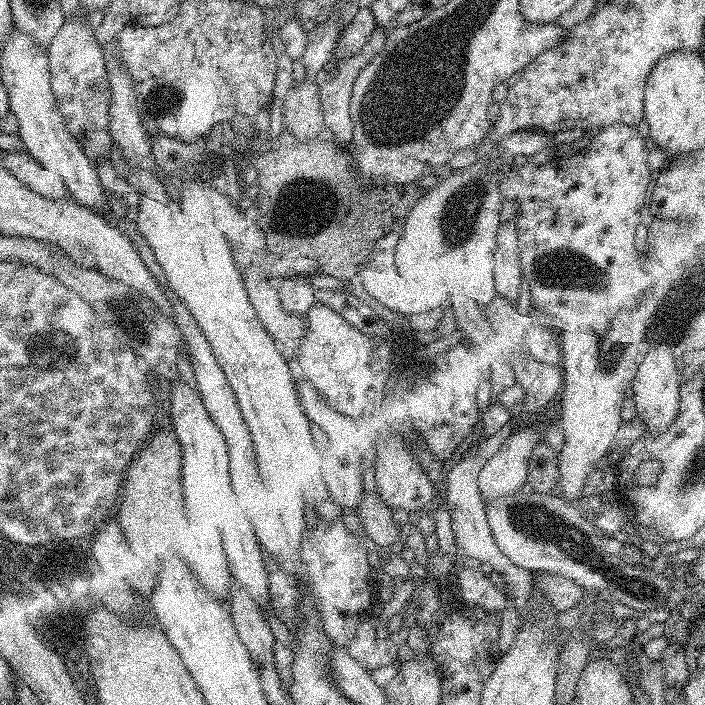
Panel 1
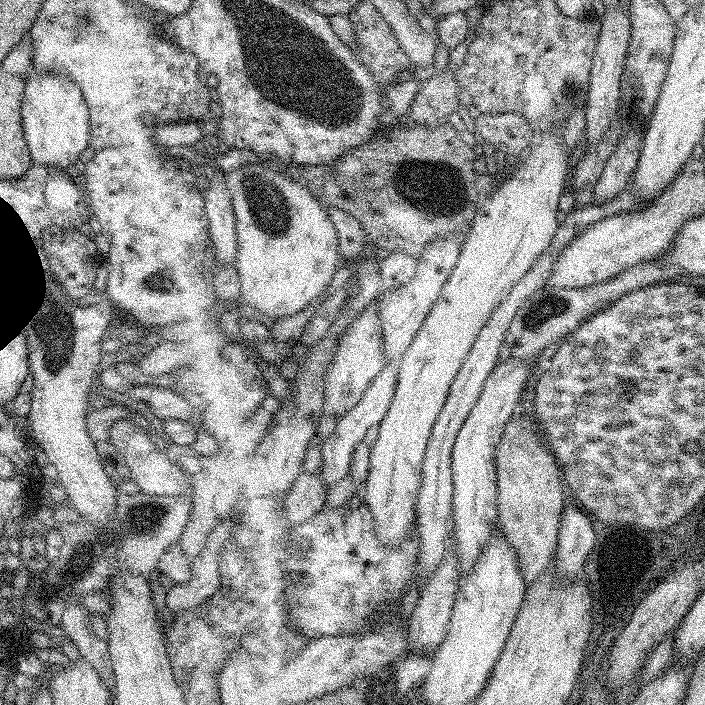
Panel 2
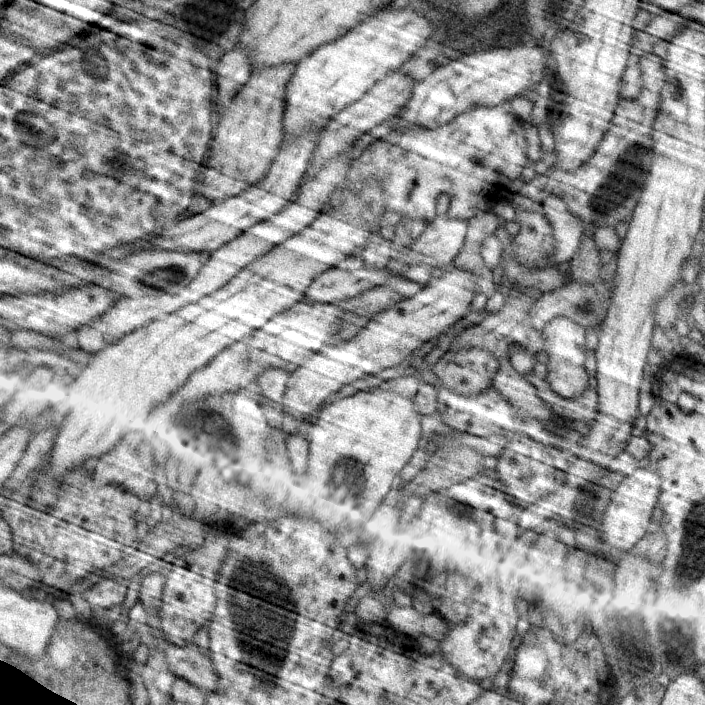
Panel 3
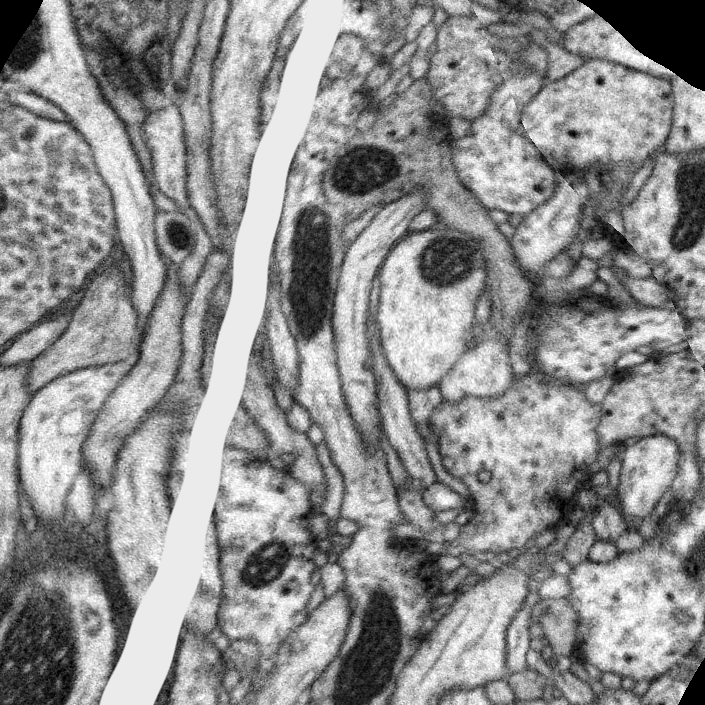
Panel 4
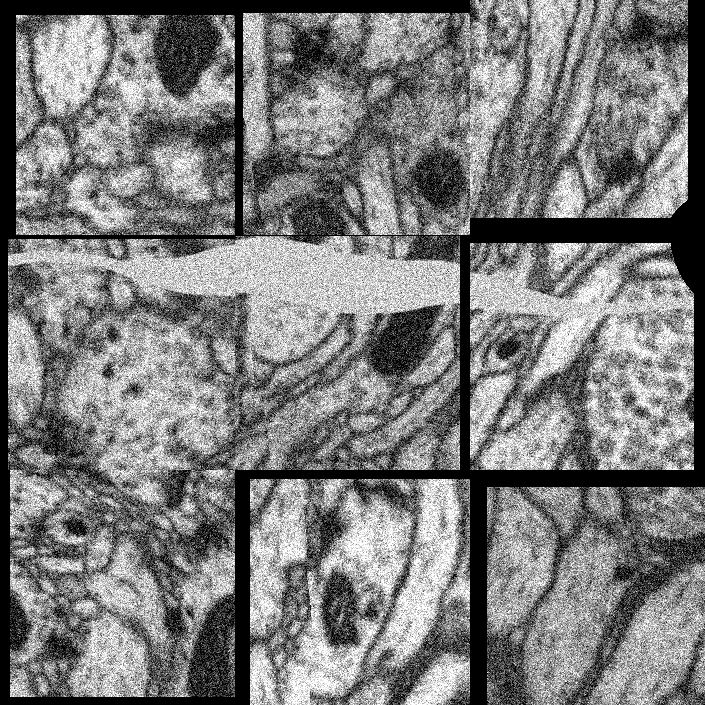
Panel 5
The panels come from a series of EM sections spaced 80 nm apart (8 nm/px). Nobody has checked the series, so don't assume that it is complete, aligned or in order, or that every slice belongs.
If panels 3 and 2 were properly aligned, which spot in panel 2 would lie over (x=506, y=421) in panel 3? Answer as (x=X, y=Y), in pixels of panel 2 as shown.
(x=173, y=376)

